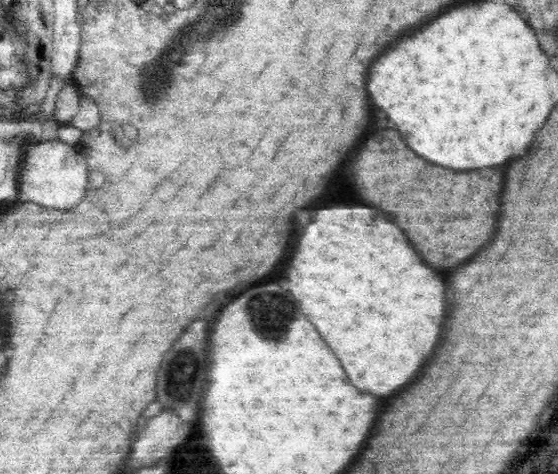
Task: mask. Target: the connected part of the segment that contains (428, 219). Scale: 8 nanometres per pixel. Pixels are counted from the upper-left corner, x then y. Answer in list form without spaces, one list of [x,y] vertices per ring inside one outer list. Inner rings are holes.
[[[383,129],[381,133],[375,133],[375,139],[367,141],[367,149],[363,143],[353,167],[359,183],[363,185],[365,201],[373,207],[389,211],[391,219],[405,229],[417,251],[421,251],[425,261],[433,267],[457,267],[469,259],[471,253],[483,249],[483,245],[491,241],[495,213],[499,213],[499,189],[503,189],[503,173],[499,167],[483,169],[483,173],[455,173],[431,165],[421,157],[415,157],[395,129]],[[383,135],[391,137],[395,143],[391,153],[379,151],[379,139]],[[431,185],[435,185],[435,189]],[[459,243],[463,243],[463,247],[459,247]]]

